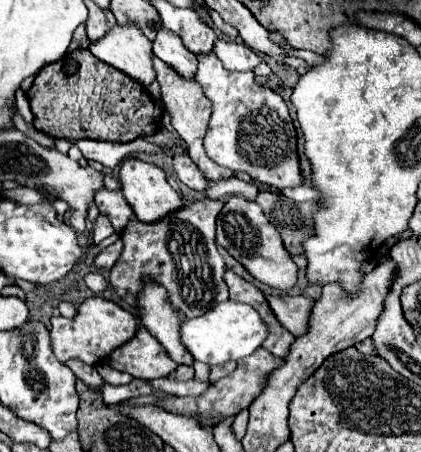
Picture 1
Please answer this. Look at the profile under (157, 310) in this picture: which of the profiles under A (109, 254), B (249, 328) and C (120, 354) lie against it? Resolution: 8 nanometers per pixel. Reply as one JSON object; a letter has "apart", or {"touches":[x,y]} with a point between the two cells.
{"A":"apart","B":{"touches":[182,343]},"C":{"touches":[159,342]}}

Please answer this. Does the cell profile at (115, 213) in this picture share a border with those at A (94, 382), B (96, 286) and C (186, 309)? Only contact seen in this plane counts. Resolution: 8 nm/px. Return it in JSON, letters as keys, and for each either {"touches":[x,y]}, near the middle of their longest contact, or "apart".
{"A":"apart","B":"apart","C":{"touches":[126,225]}}

